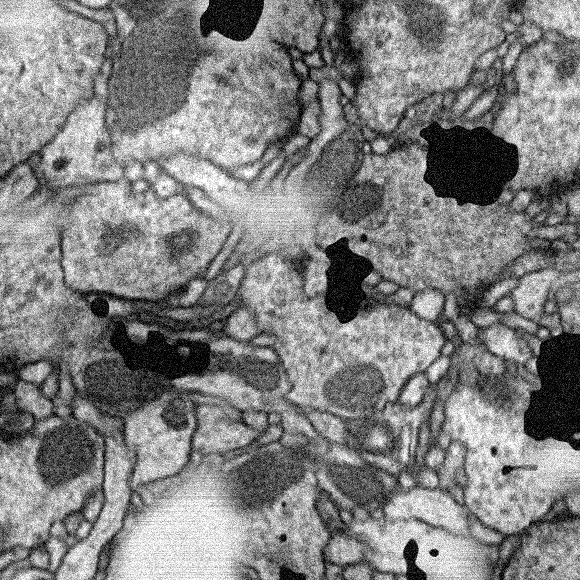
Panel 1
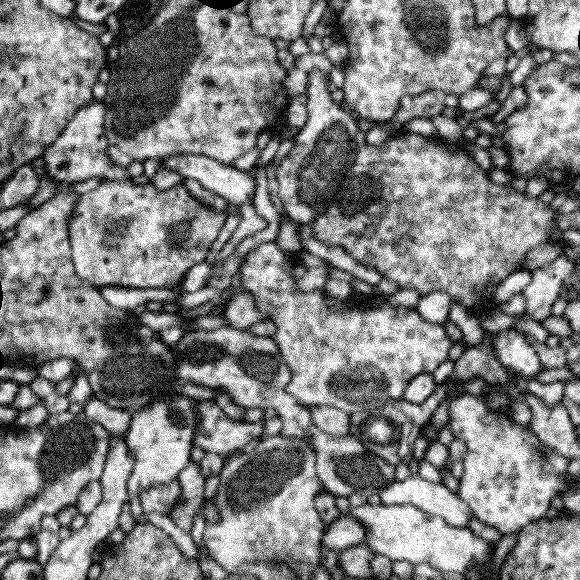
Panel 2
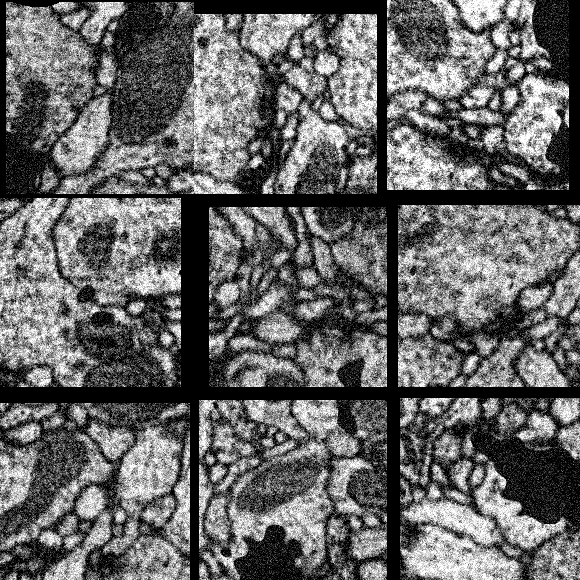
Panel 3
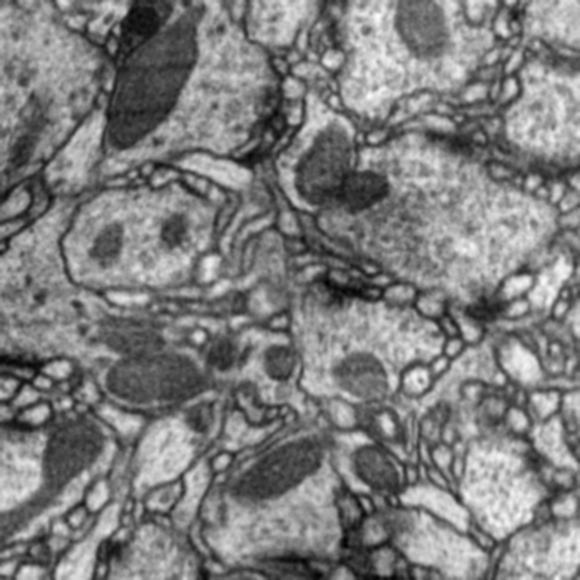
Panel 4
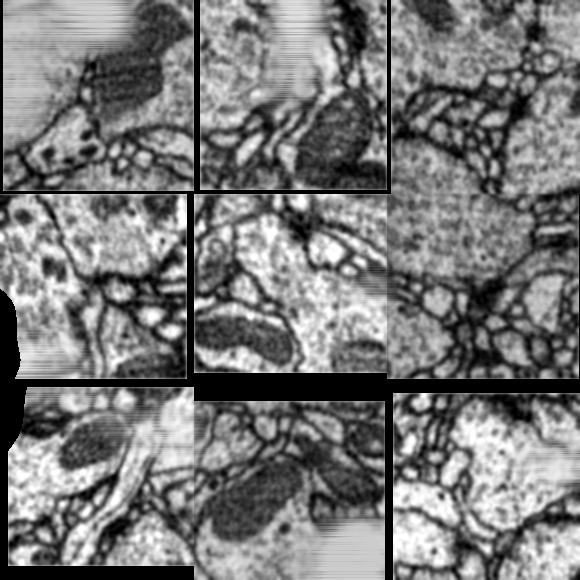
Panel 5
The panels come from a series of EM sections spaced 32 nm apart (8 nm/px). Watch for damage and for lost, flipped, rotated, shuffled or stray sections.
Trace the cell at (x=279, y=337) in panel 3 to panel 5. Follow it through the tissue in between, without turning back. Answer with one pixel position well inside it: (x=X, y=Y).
(x=244, y=289)

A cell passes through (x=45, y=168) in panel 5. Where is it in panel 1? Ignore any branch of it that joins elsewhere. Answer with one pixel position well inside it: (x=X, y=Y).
(x=83, y=154)

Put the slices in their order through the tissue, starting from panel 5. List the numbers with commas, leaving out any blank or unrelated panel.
5, 1, 2, 4, 3

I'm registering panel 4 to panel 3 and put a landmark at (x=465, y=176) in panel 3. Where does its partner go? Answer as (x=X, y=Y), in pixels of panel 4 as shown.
(x=471, y=171)

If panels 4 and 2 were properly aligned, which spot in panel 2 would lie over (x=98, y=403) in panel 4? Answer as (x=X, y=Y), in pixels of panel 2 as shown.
(x=90, y=404)

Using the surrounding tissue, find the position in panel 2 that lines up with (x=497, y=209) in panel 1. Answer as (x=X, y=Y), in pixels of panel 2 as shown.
(x=508, y=198)

